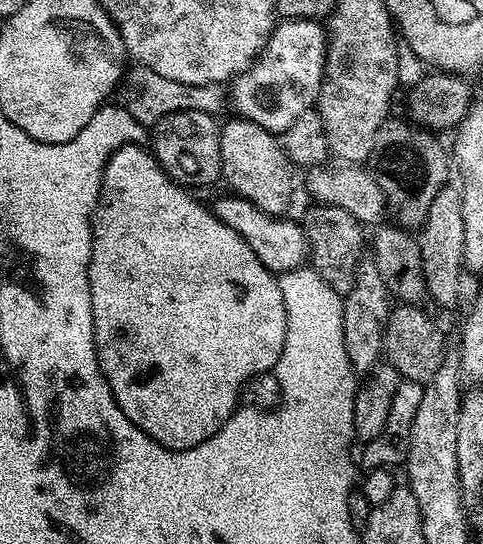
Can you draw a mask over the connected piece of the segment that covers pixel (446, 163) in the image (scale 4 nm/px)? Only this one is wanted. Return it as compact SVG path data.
M386 119L379 127L379 131L375 135L375 143L373 150L367 162L367 168L373 174L375 183L379 183L379 191L383 191L385 203L388 212L393 213L392 220L396 222L400 228L410 231L420 230L427 219L427 211L431 211L431 199L435 199L435 195L439 195L439 191L450 180L449 169L451 173L451 157L445 149L436 141L432 132L426 131L408 120L393 121L394 119Z

